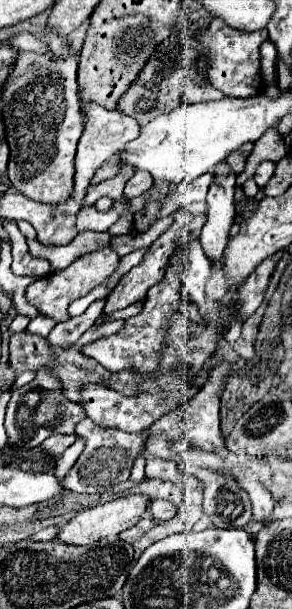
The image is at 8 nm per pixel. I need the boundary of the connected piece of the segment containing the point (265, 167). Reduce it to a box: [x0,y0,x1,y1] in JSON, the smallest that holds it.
[253,161,276,201]

